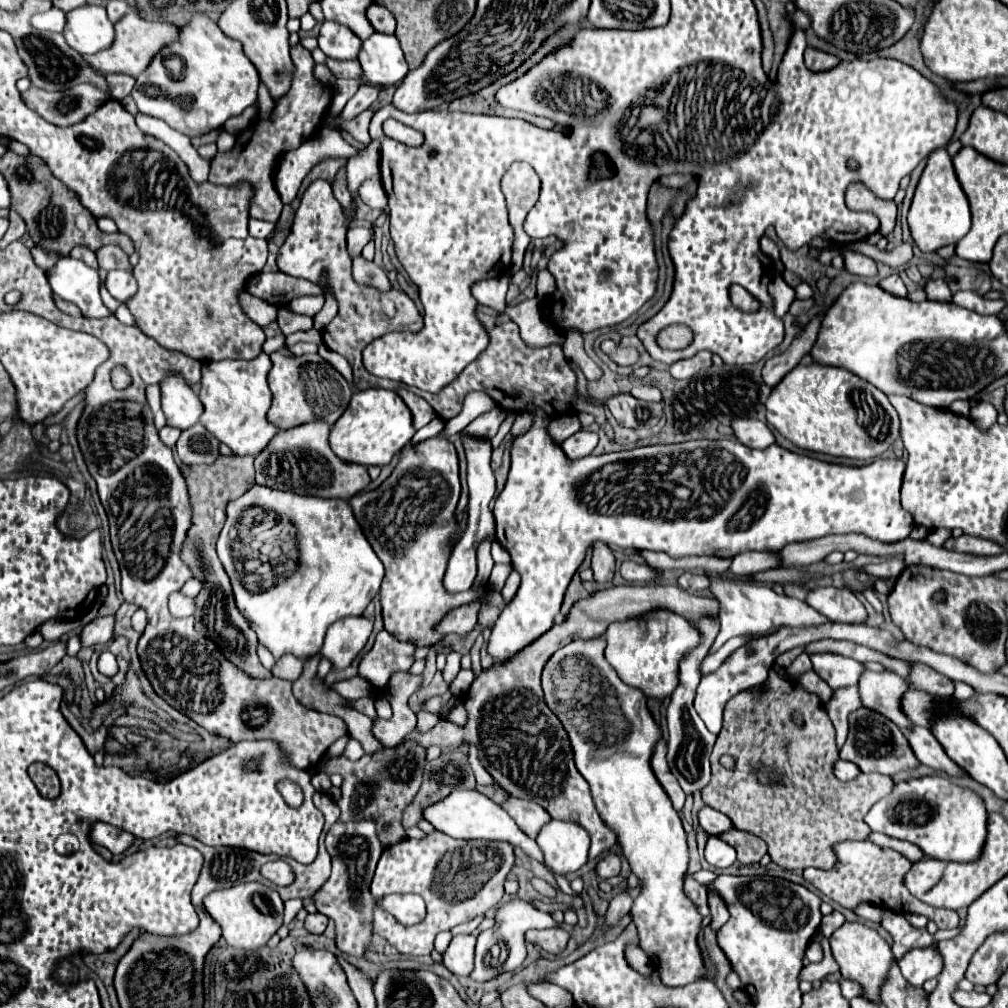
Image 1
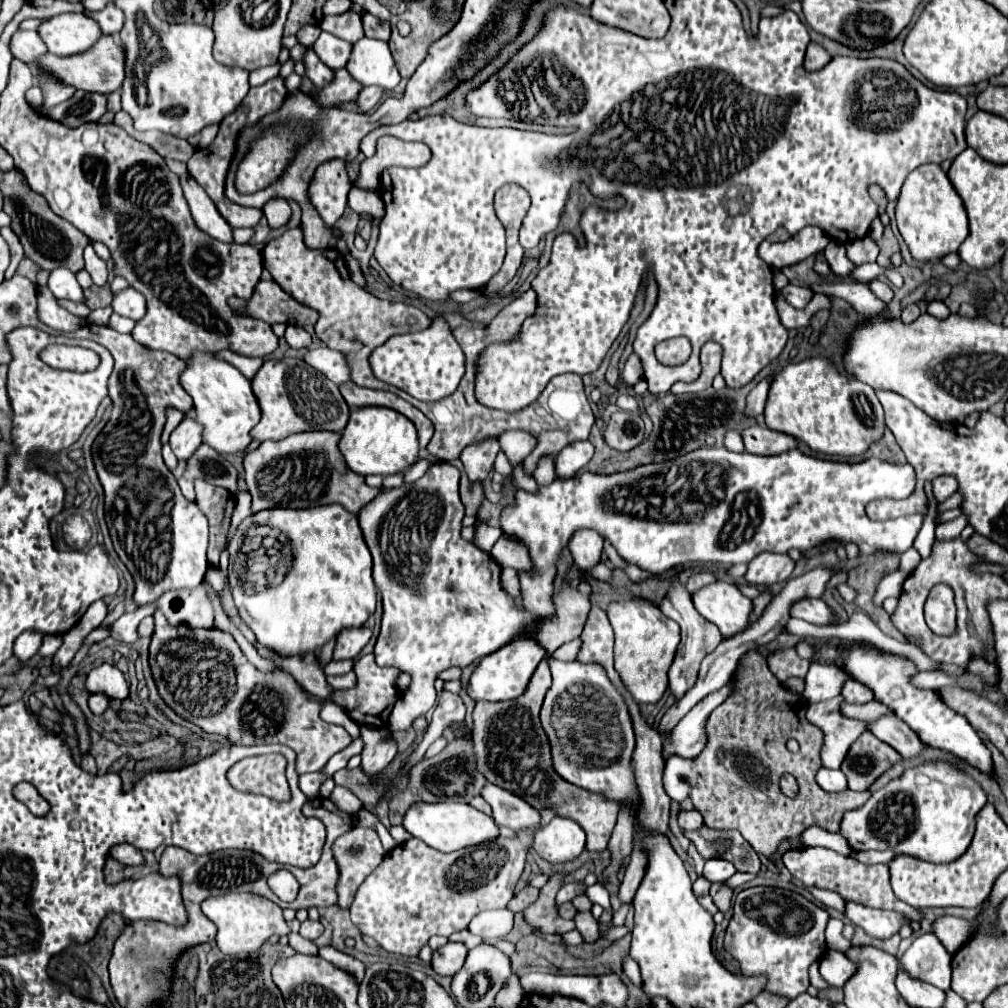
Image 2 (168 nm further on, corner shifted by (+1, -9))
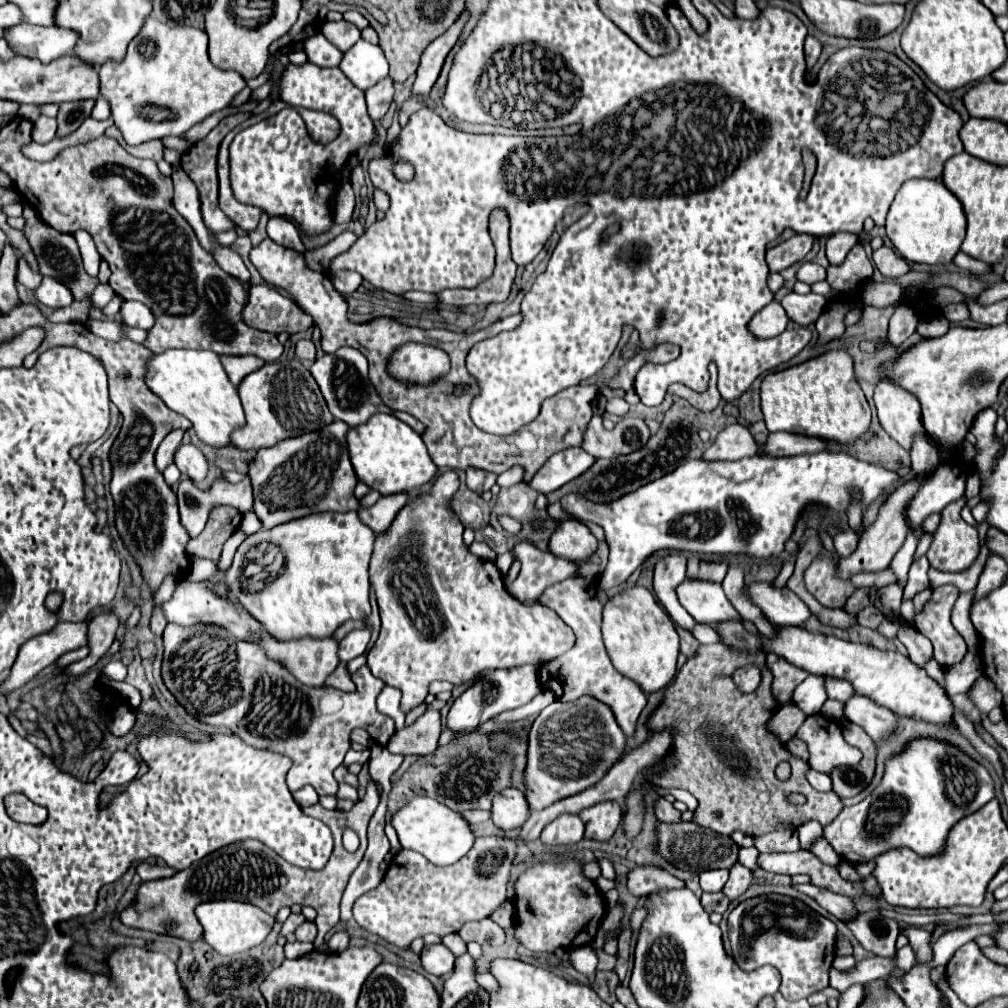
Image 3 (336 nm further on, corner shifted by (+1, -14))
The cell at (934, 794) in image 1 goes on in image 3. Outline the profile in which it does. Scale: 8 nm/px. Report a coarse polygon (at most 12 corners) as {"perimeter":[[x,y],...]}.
{"perimeter":[[915,738],[823,836],[843,860],[943,852],[995,784],[947,742]]}

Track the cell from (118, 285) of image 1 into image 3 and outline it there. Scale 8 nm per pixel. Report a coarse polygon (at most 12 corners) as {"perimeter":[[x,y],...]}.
{"perimeter":[[123,302],[121,318],[127,326],[151,330],[153,312],[141,302]]}

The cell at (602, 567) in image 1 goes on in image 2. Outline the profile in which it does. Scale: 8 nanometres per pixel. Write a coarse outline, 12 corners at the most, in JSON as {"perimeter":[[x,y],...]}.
{"perimeter":[[577,531],[569,551],[581,571],[601,561],[603,539],[595,531]]}

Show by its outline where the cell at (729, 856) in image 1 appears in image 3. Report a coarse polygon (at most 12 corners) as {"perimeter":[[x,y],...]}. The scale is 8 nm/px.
{"perimeter":[[729,870],[701,872],[703,892],[721,892]]}

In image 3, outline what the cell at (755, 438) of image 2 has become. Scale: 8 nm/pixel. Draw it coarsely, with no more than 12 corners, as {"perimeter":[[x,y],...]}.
{"perimeter":[[791,432],[767,438],[769,456],[797,456],[825,450],[825,440]]}

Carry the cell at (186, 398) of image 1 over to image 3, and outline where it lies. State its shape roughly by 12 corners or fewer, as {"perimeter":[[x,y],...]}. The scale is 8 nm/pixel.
{"perimeter":[[193,444],[177,448],[175,466],[193,482],[209,470],[203,452]]}

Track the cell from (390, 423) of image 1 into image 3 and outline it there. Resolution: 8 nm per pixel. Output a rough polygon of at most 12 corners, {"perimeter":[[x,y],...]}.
{"perimeter":[[393,414],[347,432],[359,482],[381,496],[437,476],[421,436]]}

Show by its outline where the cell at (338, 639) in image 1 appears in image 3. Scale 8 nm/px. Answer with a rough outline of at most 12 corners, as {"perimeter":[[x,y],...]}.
{"perimeter":[[351,630],[339,642],[339,660],[365,654],[369,630]]}

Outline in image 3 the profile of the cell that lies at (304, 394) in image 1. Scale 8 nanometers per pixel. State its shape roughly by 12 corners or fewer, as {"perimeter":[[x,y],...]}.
{"perimeter":[[299,360],[265,364],[237,386],[241,450],[335,420]]}

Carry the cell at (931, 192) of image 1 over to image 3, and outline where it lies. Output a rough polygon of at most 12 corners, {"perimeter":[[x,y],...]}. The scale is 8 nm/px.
{"perimeter":[[941,180],[901,186],[885,232],[909,262],[949,264],[965,238]]}

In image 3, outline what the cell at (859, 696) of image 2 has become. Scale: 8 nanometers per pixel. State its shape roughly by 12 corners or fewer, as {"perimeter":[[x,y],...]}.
{"perimeter":[[825,678],[829,698],[849,700],[853,686],[841,678]]}

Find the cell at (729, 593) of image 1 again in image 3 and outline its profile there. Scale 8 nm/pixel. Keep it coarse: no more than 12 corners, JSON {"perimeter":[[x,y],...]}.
{"perimeter":[[685,578],[681,606],[699,622],[739,620],[721,584]]}

